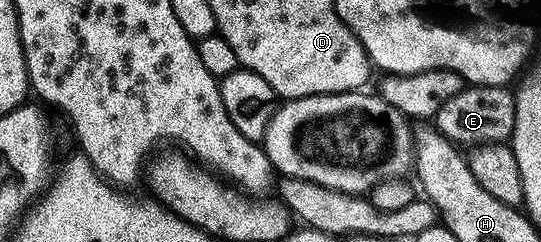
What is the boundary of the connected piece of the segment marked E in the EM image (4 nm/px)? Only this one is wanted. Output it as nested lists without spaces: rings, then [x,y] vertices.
[[[465,85],[458,92],[458,96],[450,96],[442,108],[438,108],[434,119],[435,129],[439,130],[449,142],[456,143],[457,147],[475,148],[477,146],[490,146],[504,144],[512,137],[512,129],[516,123],[516,100],[513,91],[508,86],[473,86]]]

